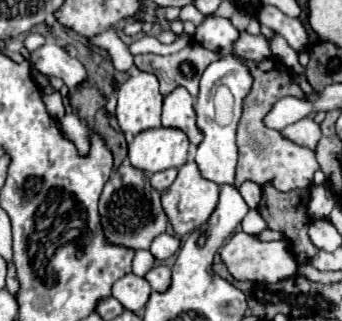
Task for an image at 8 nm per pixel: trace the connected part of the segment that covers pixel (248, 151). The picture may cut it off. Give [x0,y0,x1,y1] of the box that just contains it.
[235,58,319,192]

